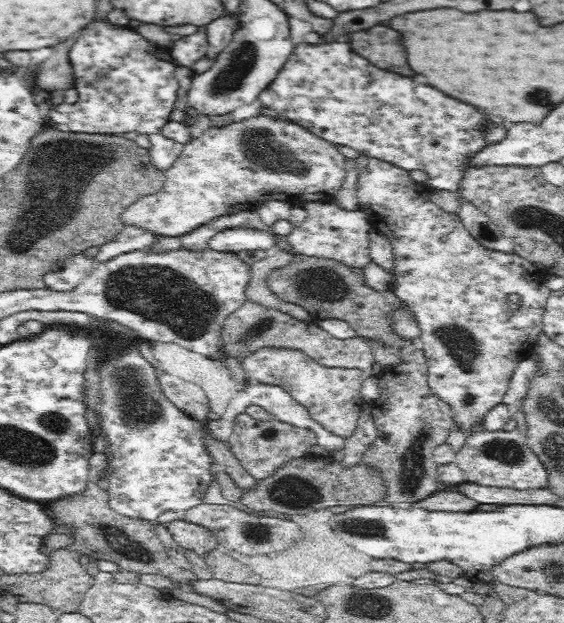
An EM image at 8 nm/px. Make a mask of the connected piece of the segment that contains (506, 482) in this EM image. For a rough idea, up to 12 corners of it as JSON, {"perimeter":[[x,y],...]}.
{"perimeter":[[525,410],[512,431],[472,429],[454,455],[467,482],[544,488],[527,445]]}

